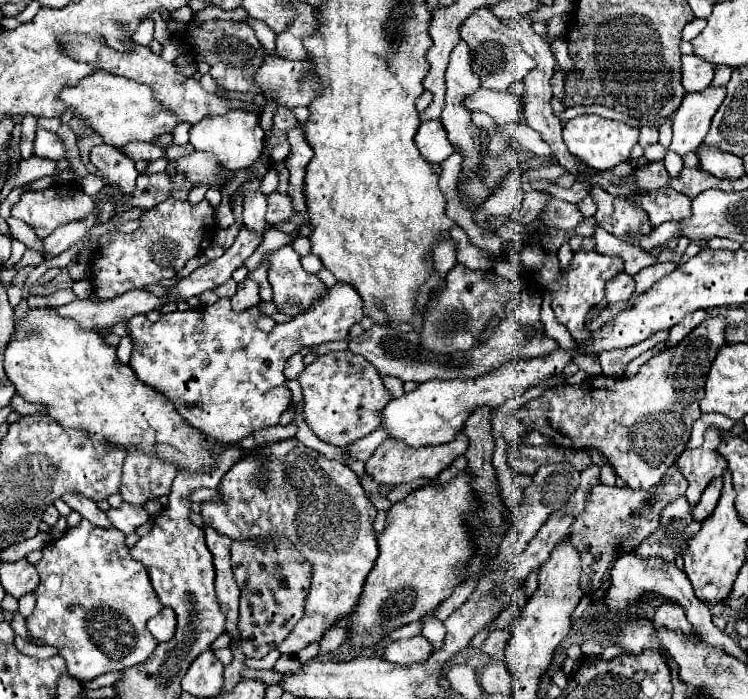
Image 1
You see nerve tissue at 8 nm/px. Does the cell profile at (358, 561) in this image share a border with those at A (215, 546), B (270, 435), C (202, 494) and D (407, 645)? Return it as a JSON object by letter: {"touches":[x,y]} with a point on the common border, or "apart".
{"A":{"touches":[219,531]},"B":{"touches":[276,440]},"C":{"touches":[215,500]},"D":"apart"}

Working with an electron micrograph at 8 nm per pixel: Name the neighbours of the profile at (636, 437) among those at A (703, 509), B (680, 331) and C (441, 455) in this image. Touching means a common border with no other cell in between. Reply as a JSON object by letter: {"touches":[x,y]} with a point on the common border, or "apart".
{"A":"apart","B":{"touches":[689,333]},"C":"apart"}

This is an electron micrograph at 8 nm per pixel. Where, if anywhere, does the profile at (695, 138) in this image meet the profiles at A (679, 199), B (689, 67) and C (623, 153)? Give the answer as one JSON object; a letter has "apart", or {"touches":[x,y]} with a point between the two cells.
{"A":"apart","B":{"touches":[698,90]},"C":"apart"}

